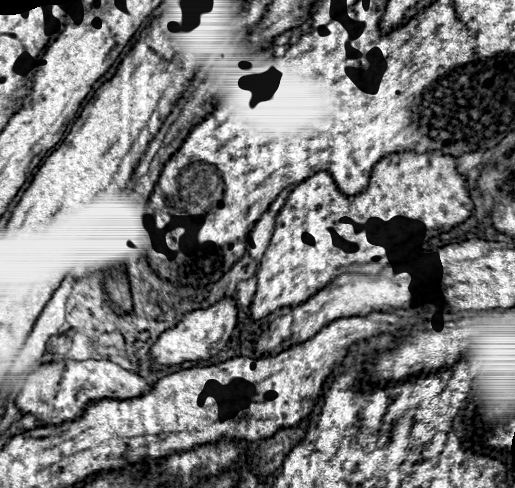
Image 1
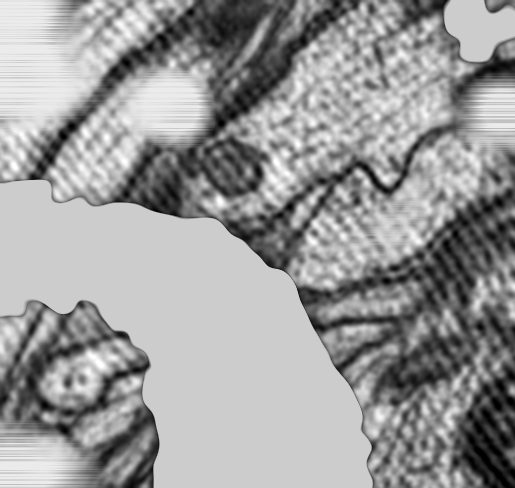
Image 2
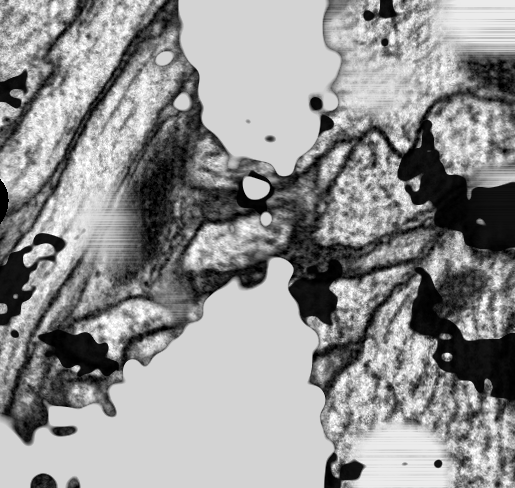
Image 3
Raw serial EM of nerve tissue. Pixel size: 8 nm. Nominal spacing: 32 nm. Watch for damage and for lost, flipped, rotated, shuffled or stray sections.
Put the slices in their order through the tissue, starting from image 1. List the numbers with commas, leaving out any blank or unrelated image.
1, 2, 3

